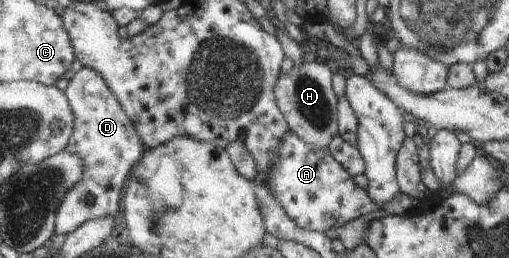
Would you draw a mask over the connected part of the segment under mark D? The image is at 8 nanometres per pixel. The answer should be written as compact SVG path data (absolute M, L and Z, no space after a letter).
M82 67L69 81L64 93L75 113L75 130L65 151L83 160L85 174L79 184L65 195L59 207L55 223L59 239L73 234L87 221L114 218L120 213L122 189L126 188L130 165L138 165L146 147L115 91L96 70Z

